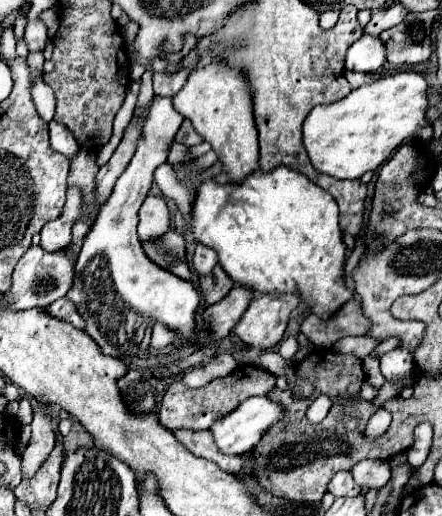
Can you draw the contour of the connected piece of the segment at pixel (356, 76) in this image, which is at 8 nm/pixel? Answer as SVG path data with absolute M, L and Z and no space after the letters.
M346 72L346 78L348 78L350 88L356 90L362 84L368 84L368 82L372 82L374 78L380 78L380 76L378 74L362 74L362 72Z

